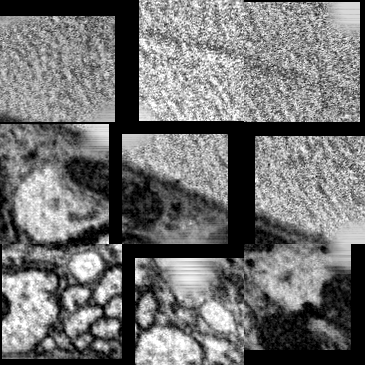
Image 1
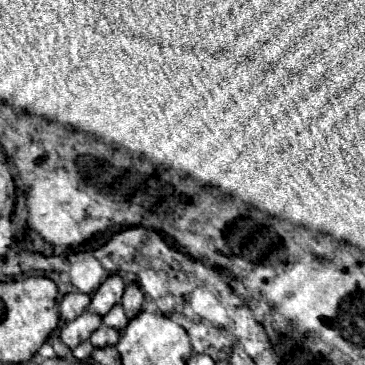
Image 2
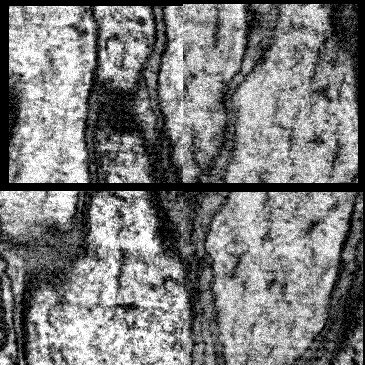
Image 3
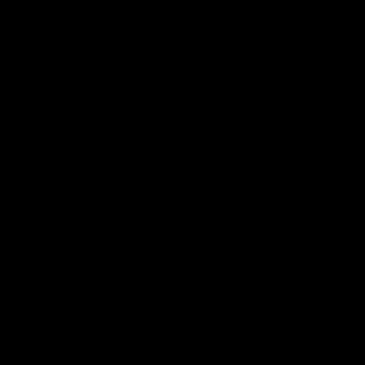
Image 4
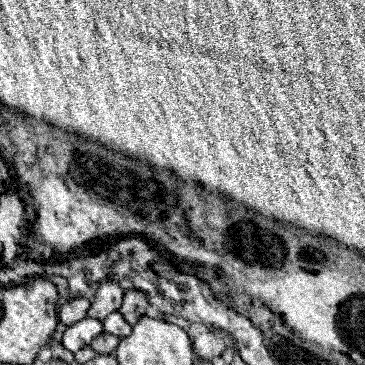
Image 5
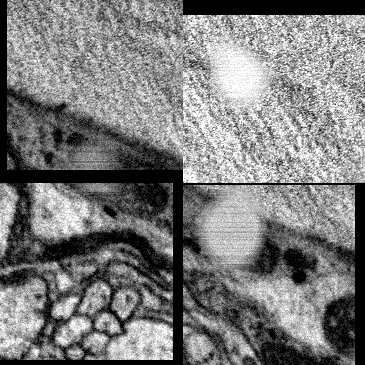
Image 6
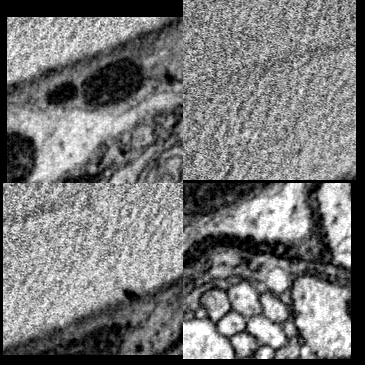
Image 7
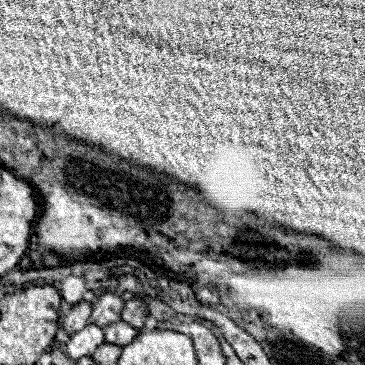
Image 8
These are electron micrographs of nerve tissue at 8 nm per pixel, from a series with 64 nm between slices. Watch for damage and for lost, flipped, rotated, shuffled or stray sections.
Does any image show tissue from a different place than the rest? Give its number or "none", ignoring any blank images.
3

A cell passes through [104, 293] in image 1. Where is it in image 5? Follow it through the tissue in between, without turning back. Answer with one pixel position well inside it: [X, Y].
[109, 296]

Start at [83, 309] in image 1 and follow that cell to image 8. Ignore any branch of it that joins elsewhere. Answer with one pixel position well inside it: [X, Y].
[83, 345]

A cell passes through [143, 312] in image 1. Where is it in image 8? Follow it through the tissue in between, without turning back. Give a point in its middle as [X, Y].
[135, 312]

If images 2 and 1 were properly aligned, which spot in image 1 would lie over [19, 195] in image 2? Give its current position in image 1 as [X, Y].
[6, 196]

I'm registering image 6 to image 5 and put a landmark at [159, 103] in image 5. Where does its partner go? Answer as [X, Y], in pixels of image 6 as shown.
[165, 90]

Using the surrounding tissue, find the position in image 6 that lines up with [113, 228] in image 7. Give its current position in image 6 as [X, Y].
[77, 43]

